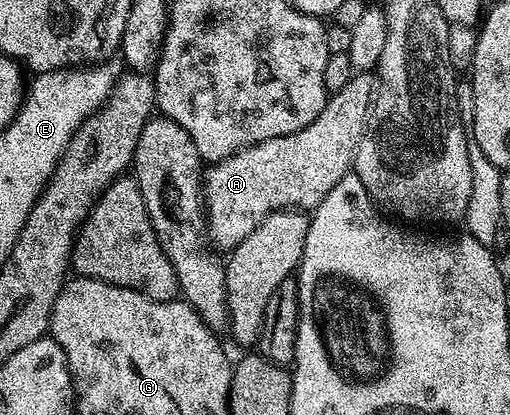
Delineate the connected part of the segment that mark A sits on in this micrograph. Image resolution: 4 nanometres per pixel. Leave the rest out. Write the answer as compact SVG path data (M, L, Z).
M367 72L356 73L349 80L349 84L345 84L345 88L334 91L328 97L325 108L321 108L313 124L289 136L277 136L273 140L247 146L225 160L208 165L205 170L205 222L209 227L210 245L220 246L215 248L230 252L237 244L241 244L241 240L245 240L245 236L249 236L249 232L253 232L253 228L257 228L257 224L261 224L261 220L265 220L276 210L314 211L315 207L321 204L321 200L325 200L325 196L333 192L337 180L352 173L355 153L359 141L363 138L363 131L367 129L372 105L372 75Z

